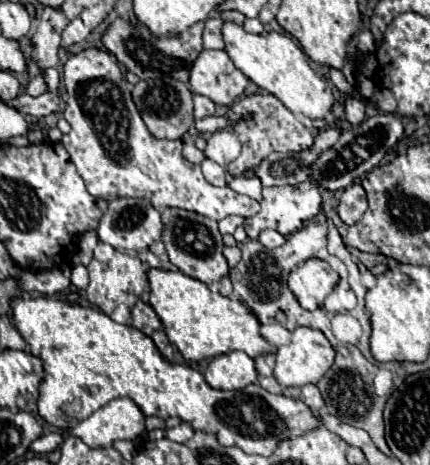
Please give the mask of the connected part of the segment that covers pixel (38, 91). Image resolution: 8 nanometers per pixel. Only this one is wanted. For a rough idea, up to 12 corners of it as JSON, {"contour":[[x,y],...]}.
{"contour":[[42,75],[28,83],[26,93],[32,97],[46,91],[46,83]]}

